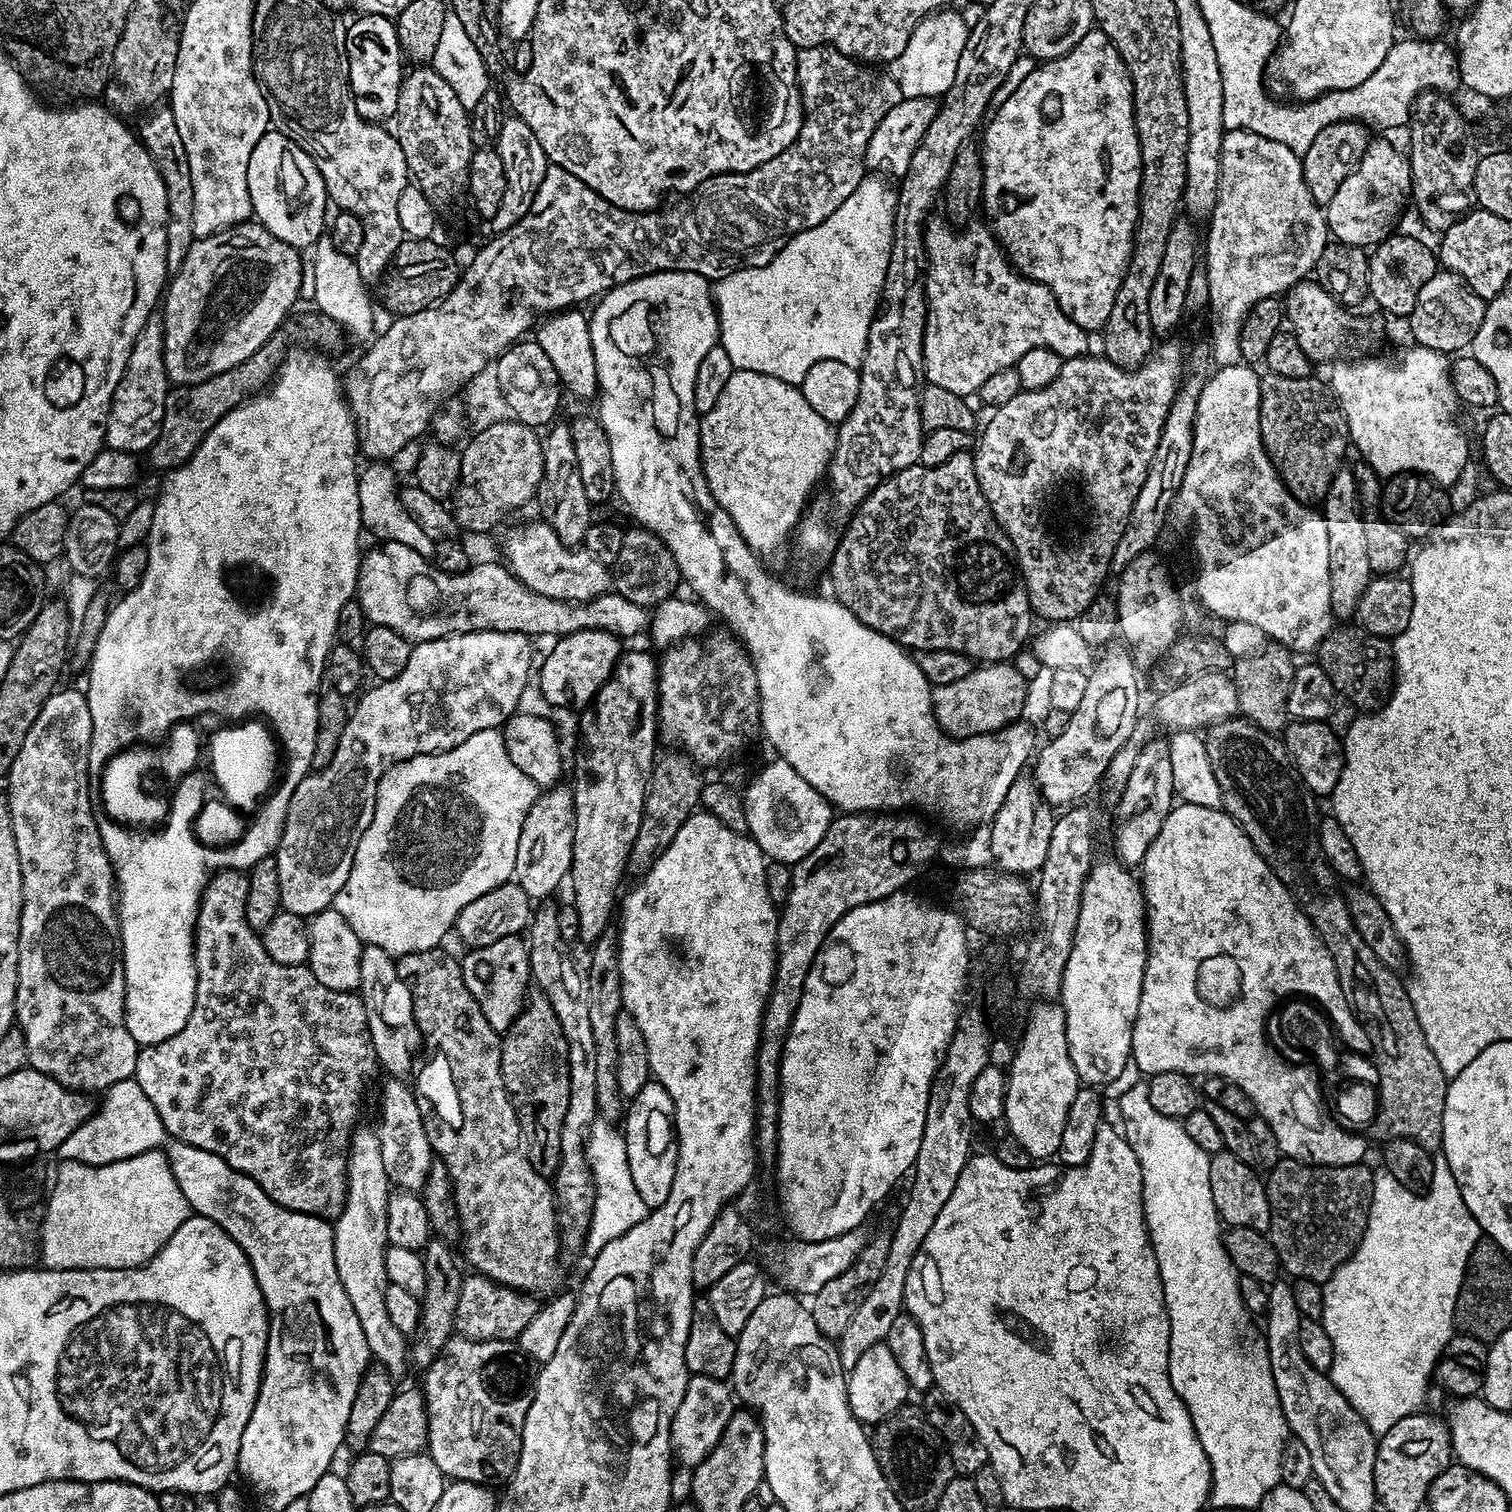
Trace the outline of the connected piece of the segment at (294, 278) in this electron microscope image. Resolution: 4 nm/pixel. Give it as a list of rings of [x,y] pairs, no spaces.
[[[245,222],[237,224],[235,228],[225,228],[223,232],[207,238],[196,238],[186,254],[185,261],[175,274],[169,279],[166,291],[162,297],[162,319],[164,321],[164,365],[168,375],[168,383],[172,386],[187,386],[190,384],[201,384],[210,379],[211,376],[222,374],[250,358],[257,352],[269,338],[281,331],[280,323],[288,316],[288,311],[296,304],[300,296],[300,287],[306,284],[306,264],[300,261],[301,253],[294,246],[274,238],[259,222]]]

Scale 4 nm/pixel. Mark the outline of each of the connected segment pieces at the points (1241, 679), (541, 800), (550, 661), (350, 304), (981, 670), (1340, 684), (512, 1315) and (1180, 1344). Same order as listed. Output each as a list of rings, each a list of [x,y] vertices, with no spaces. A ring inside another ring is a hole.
[[[1270,644],[1263,651],[1248,657],[1239,657],[1232,669],[1232,677],[1237,688],[1239,713],[1247,720],[1268,732],[1283,731],[1289,723],[1288,700],[1296,662],[1293,653],[1284,645]]]
[[[557,786],[555,788],[547,789],[543,794],[537,795],[534,806],[530,806],[530,810],[524,819],[522,826],[522,834],[520,835],[520,845],[518,846],[518,854],[516,855],[516,870],[514,873],[514,880],[520,885],[520,888],[531,897],[533,901],[540,902],[545,898],[551,897],[551,892],[559,886],[560,883],[565,883],[566,877],[572,871],[572,851],[574,850],[574,810],[572,809],[572,789],[568,786]]]
[[[578,630],[569,636],[561,636],[555,641],[556,644],[548,652],[544,665],[539,665],[540,692],[556,708],[577,708],[583,710],[595,700],[598,690],[612,677],[612,671],[616,669],[622,655],[621,637],[606,630]]]
[[[328,234],[316,241],[315,252],[316,257],[313,258],[312,264],[310,260],[310,288],[312,284],[312,296],[316,299],[315,311],[319,315],[330,317],[351,339],[353,336],[356,340],[371,341],[377,331],[376,316],[372,313],[372,300],[364,289],[367,288],[366,282],[362,274],[358,274],[355,259],[342,254],[342,250],[336,248],[336,243]]]
[[[988,662],[983,666],[973,667],[966,678],[959,682],[950,682],[950,686],[936,688],[932,694],[932,711],[941,728],[953,738],[965,736],[981,736],[983,732],[997,732],[1008,724],[1017,723],[1025,711],[1026,676],[1023,676],[1012,662]]]
[[[1359,626],[1333,627],[1318,649],[1318,663],[1330,682],[1360,710],[1376,710],[1387,701],[1394,687],[1392,644],[1385,637],[1365,632]]]
[[[470,1274],[461,1281],[458,1306],[456,1307],[455,1329],[469,1340],[519,1339],[527,1323],[534,1318],[539,1301],[529,1293],[519,1293],[513,1288],[496,1284],[488,1276]],[[536,1300],[536,1301],[534,1301]],[[461,1331],[461,1332],[460,1332]]]
[[[1139,1082],[1132,1086],[1121,1096],[1118,1107],[1124,1119],[1122,1135],[1134,1150],[1136,1167],[1142,1170],[1148,1240],[1158,1262],[1158,1274],[1170,1318],[1170,1382],[1178,1398],[1182,1398],[1188,1407],[1196,1436],[1202,1442],[1202,1450],[1210,1462],[1211,1507],[1259,1509],[1263,1496],[1280,1484],[1282,1450],[1290,1439],[1290,1433],[1270,1370],[1267,1343],[1261,1337],[1259,1340],[1252,1336],[1247,1328],[1250,1316],[1240,1293],[1241,1275],[1224,1249],[1222,1221],[1210,1190],[1212,1156],[1190,1139],[1181,1121],[1154,1110],[1147,1083]]]

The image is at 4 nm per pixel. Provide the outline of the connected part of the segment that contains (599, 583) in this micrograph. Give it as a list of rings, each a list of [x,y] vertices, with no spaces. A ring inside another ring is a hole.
[[[545,522],[528,524],[521,532],[512,532],[504,540],[503,563],[513,576],[524,584],[530,585],[532,591],[540,592],[551,600],[567,600],[569,604],[584,604],[596,596],[603,596],[610,588],[610,568],[596,557],[592,557],[583,546],[568,547],[558,538],[558,534]]]

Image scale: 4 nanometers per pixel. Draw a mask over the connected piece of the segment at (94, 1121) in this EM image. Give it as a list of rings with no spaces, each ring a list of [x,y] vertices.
[[[134,1078],[114,1082],[103,1093],[102,1099],[104,1101],[99,1101],[98,1107],[88,1117],[88,1120],[82,1121],[78,1128],[59,1146],[59,1155],[62,1154],[61,1157],[64,1160],[76,1160],[80,1164],[113,1164],[161,1147],[160,1143],[166,1140],[164,1123],[158,1110],[154,1110],[154,1102],[150,1102],[150,1098],[146,1098],[146,1094],[142,1094],[142,1086],[138,1086],[138,1082]]]

